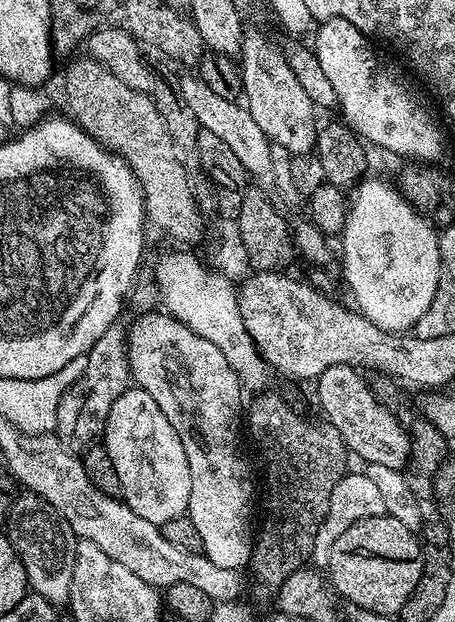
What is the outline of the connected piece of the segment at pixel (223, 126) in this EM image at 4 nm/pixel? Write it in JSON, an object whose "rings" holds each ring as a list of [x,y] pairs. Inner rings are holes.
{"rings":[[[186,74],[180,76],[182,86],[182,98],[186,98],[186,106],[194,113],[194,118],[200,123],[201,129],[210,134],[215,134],[217,138],[222,138],[230,146],[230,150],[242,162],[242,166],[248,171],[249,177],[259,187],[268,190],[275,182],[273,159],[271,158],[272,141],[254,122],[254,117],[250,115],[250,110],[243,103],[221,98],[202,82],[199,75]]]}

